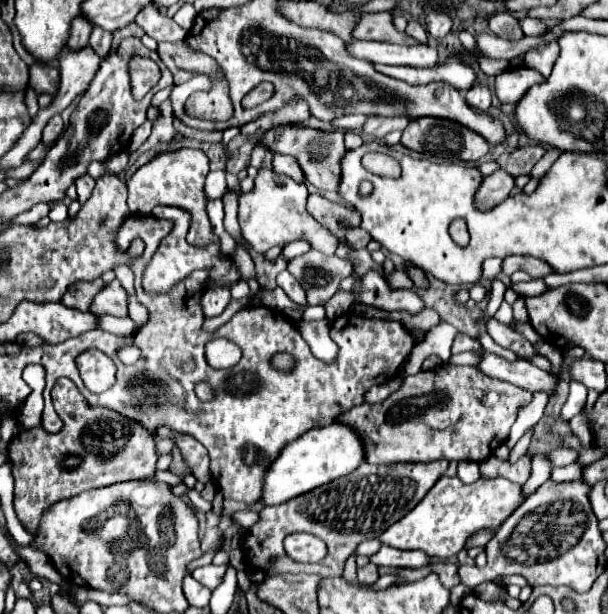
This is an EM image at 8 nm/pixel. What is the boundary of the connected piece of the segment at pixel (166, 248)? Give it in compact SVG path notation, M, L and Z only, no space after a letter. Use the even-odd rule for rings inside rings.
M154 208L152 214L156 218L168 218L174 222L172 232L162 240L158 252L154 254L150 266L144 272L144 288L152 294L160 294L160 292L168 292L176 282L180 282L182 278L186 278L192 270L198 268L206 268L208 270L208 284L211 286L222 286L222 284L236 284L242 280L242 274L238 272L236 264L232 262L230 256L226 256L220 250L220 244L212 242L206 246L192 246L186 242L186 212L178 212L178 208Z

